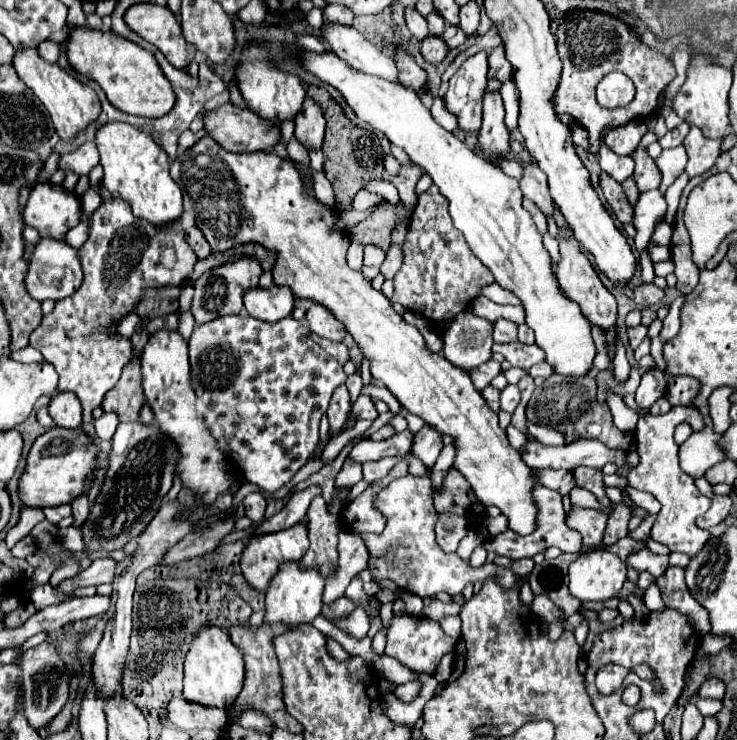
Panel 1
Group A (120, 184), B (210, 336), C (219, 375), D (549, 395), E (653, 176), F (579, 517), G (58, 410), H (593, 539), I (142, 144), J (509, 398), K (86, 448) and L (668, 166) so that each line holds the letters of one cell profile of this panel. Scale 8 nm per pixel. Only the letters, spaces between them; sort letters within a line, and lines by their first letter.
A I
B C
D
E
F H
G
J
K
L

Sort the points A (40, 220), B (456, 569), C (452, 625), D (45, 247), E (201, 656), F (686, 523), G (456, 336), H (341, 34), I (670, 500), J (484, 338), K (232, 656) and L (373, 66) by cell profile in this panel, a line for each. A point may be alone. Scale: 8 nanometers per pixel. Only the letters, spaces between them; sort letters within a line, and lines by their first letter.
A
B
C
D
E K
F I
G J
H L

